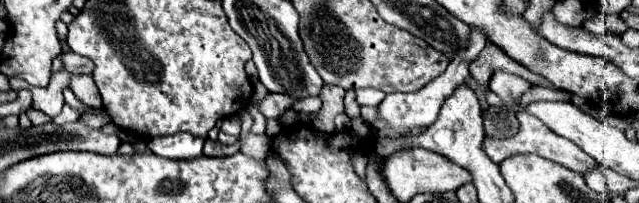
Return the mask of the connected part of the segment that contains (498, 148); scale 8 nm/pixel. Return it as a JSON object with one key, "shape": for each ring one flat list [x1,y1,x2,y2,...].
{"shape":[[524,110,519,111,517,114,520,127,515,136,505,138,505,140,495,140,495,138,485,138,485,152,493,162,501,162,505,160,509,154,517,153,533,153,540,155,543,158,549,158,561,166,567,166,569,170,575,170,579,174,587,172,589,168,593,168,597,162,593,162,593,158,589,158,589,154,585,154,581,148,577,148,571,140,557,136,555,132,551,132,547,126,543,126,541,121,533,115,530,115]]}

